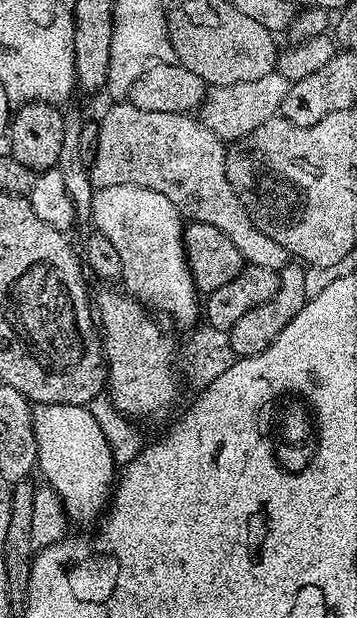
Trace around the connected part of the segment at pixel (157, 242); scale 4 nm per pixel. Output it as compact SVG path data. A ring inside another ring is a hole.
M123 185L122 187L102 187L92 194L91 224L94 223L95 232L106 235L110 243L122 255L122 275L120 281L128 296L139 301L145 309L153 314L165 313L172 321L180 325L197 324L196 316L202 313L202 294L196 287L192 272L188 266L188 256L184 253L185 218L181 217L178 207L166 199L166 195L158 195L158 191L150 191L146 187L137 185Z

